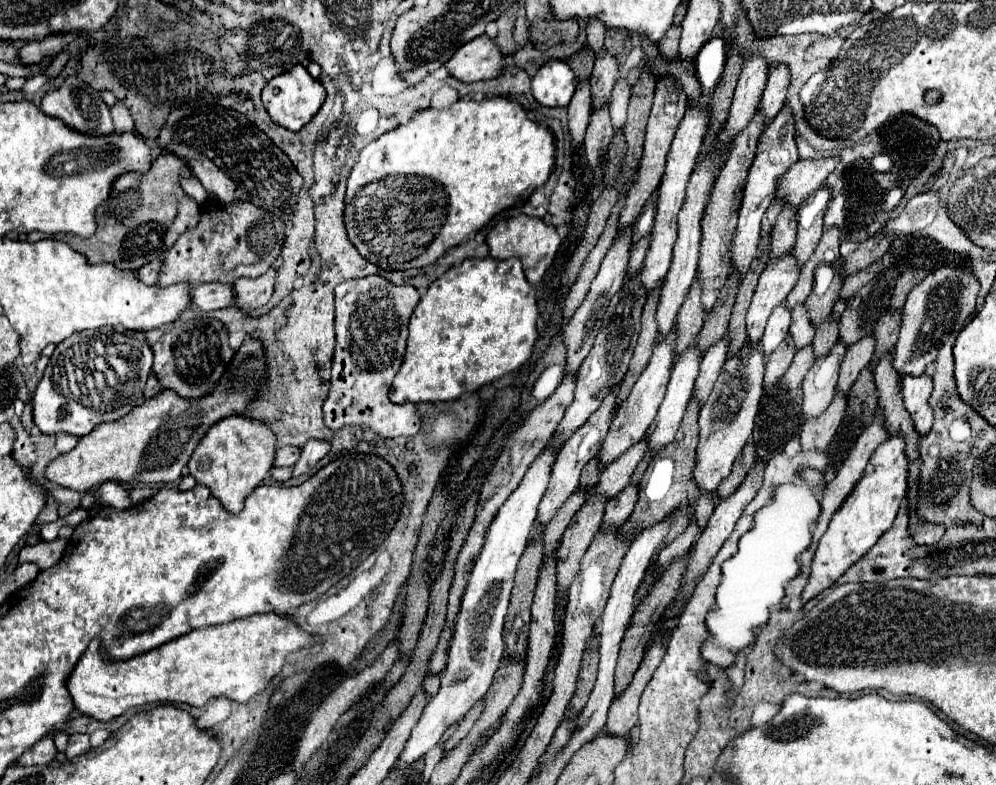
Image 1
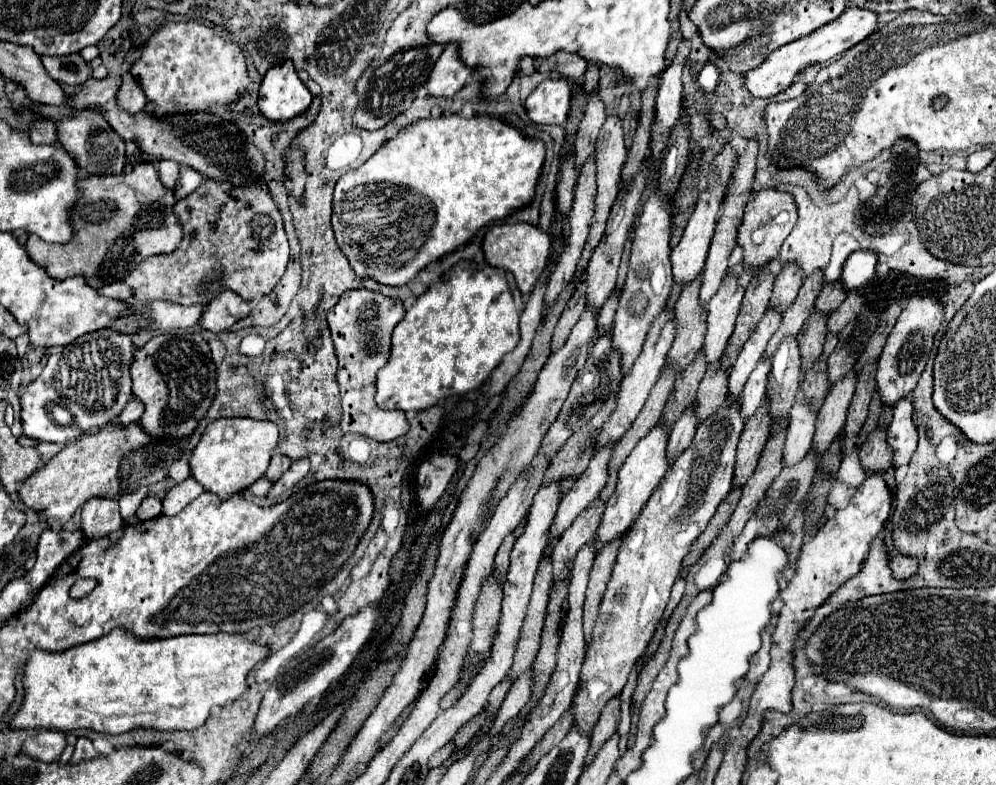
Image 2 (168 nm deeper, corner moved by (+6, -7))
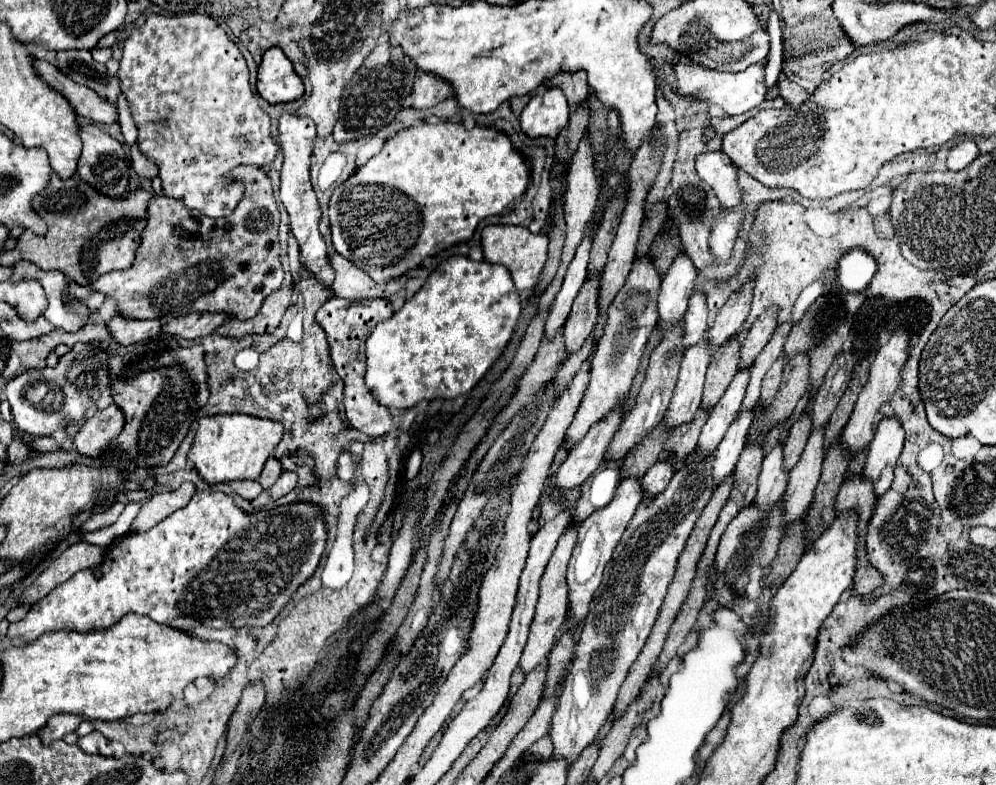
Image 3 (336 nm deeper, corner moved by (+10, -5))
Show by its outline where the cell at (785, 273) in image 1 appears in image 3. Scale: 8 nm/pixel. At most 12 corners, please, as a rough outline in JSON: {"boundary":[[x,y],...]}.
{"boundary":[[738,369],[698,439],[702,455],[718,447],[740,411],[750,369]]}

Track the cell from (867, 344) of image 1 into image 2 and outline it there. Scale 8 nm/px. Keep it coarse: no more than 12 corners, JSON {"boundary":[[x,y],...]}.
{"boundary":[[850,371],[830,389],[816,419],[812,449],[818,459],[840,435],[854,395]]}

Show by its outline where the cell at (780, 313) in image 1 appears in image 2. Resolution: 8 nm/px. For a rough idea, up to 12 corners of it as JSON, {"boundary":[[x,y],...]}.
{"boundary":[[762,359],[744,387],[740,415],[744,423],[764,401],[768,363]]}

